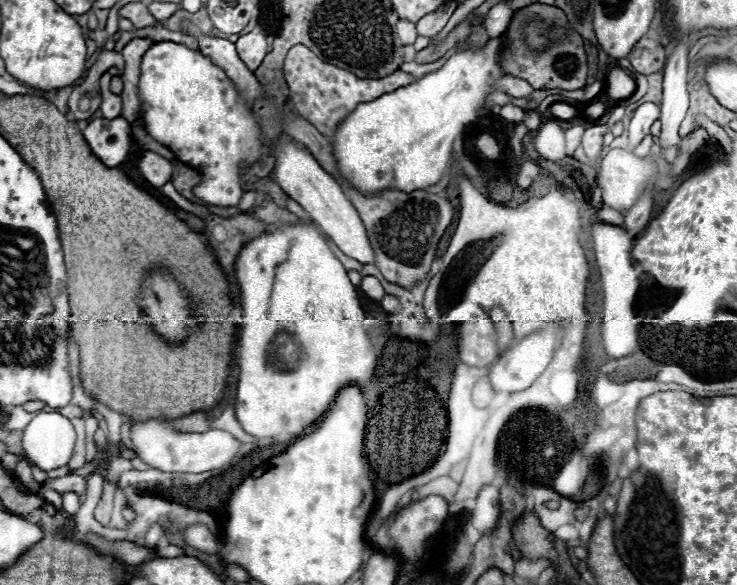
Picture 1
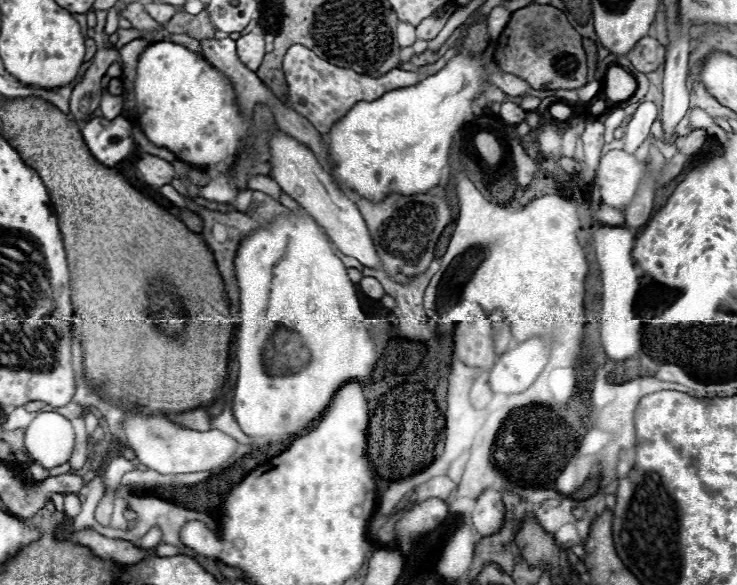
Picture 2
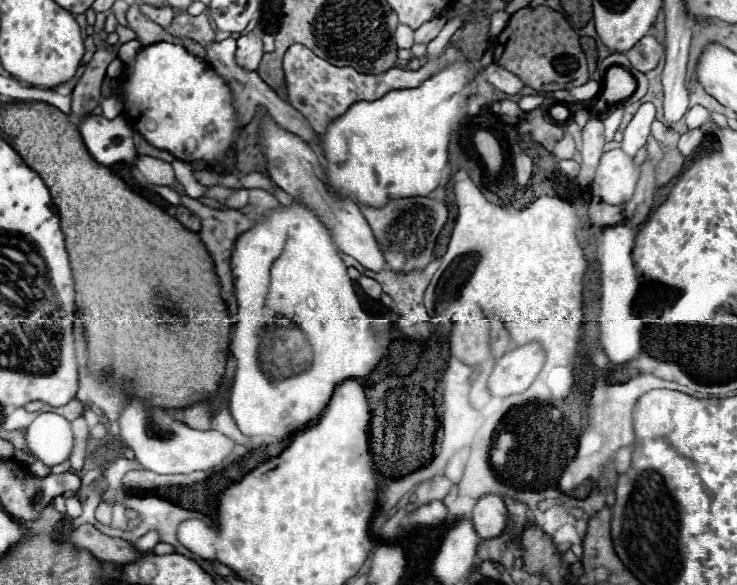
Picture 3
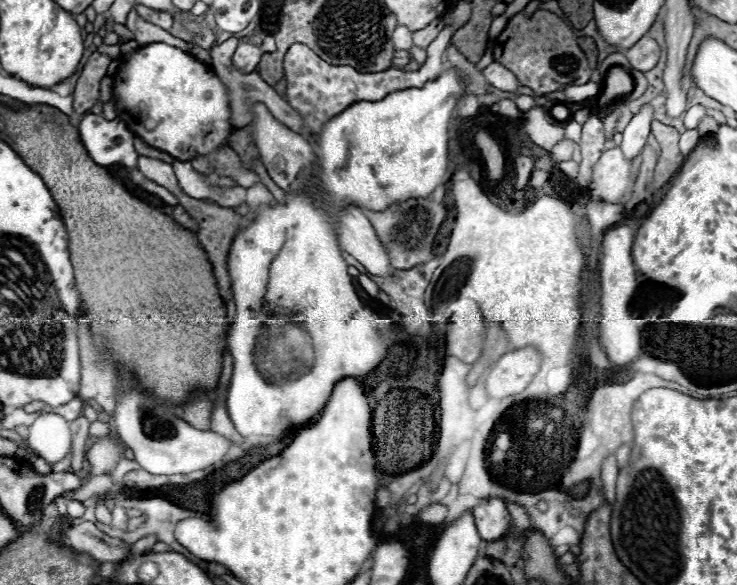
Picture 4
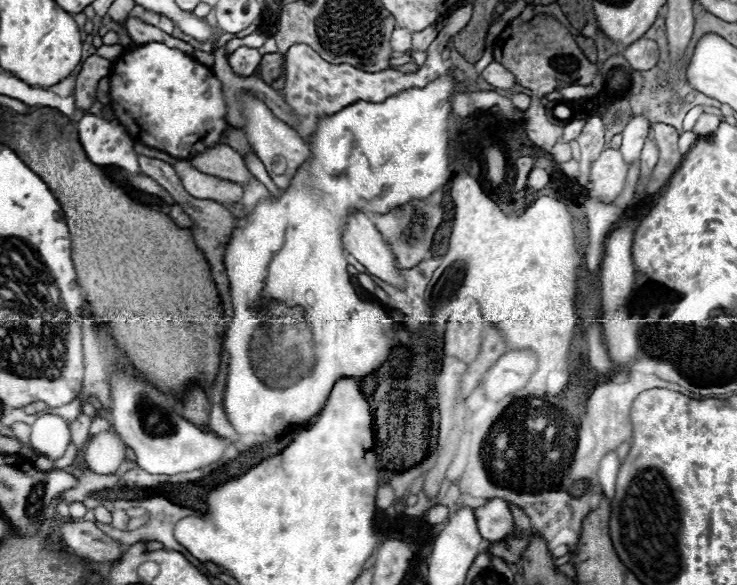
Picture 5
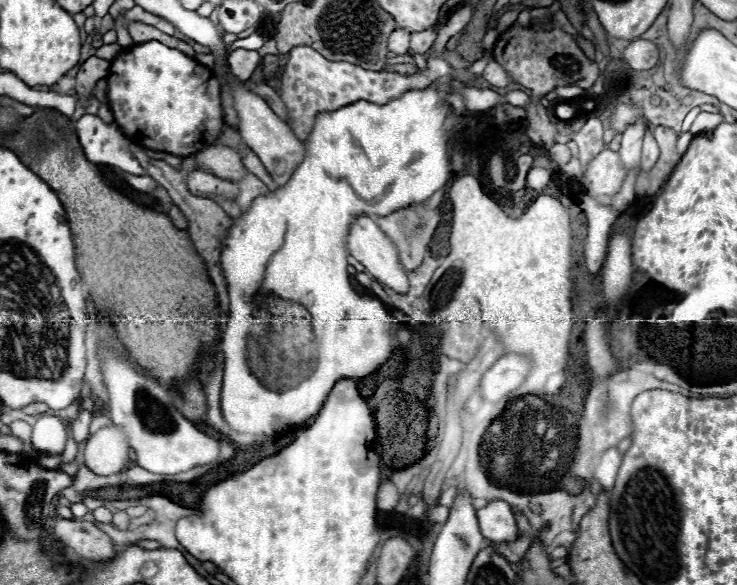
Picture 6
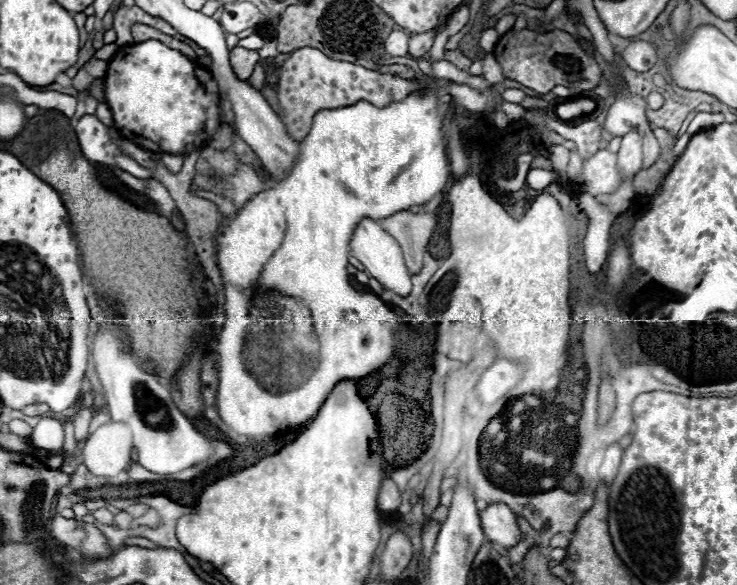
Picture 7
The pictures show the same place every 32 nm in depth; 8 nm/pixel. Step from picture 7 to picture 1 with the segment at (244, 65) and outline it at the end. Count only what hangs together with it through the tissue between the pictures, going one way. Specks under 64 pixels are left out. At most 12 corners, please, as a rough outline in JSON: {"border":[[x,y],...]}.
{"border":[[256,26],[236,40],[240,60],[256,70],[266,56],[266,34]]}

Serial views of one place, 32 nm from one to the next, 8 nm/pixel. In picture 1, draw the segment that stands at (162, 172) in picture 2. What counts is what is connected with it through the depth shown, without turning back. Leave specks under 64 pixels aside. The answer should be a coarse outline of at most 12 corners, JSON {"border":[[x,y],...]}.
{"border":[[144,152],[138,170],[156,188],[172,180],[172,162]]}

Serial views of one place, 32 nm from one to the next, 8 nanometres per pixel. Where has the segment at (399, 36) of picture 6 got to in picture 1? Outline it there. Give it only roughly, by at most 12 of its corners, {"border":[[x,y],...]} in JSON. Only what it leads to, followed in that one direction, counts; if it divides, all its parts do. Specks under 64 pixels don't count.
{"border":[[408,20],[398,22],[398,38],[404,46],[414,44],[416,26]]}

